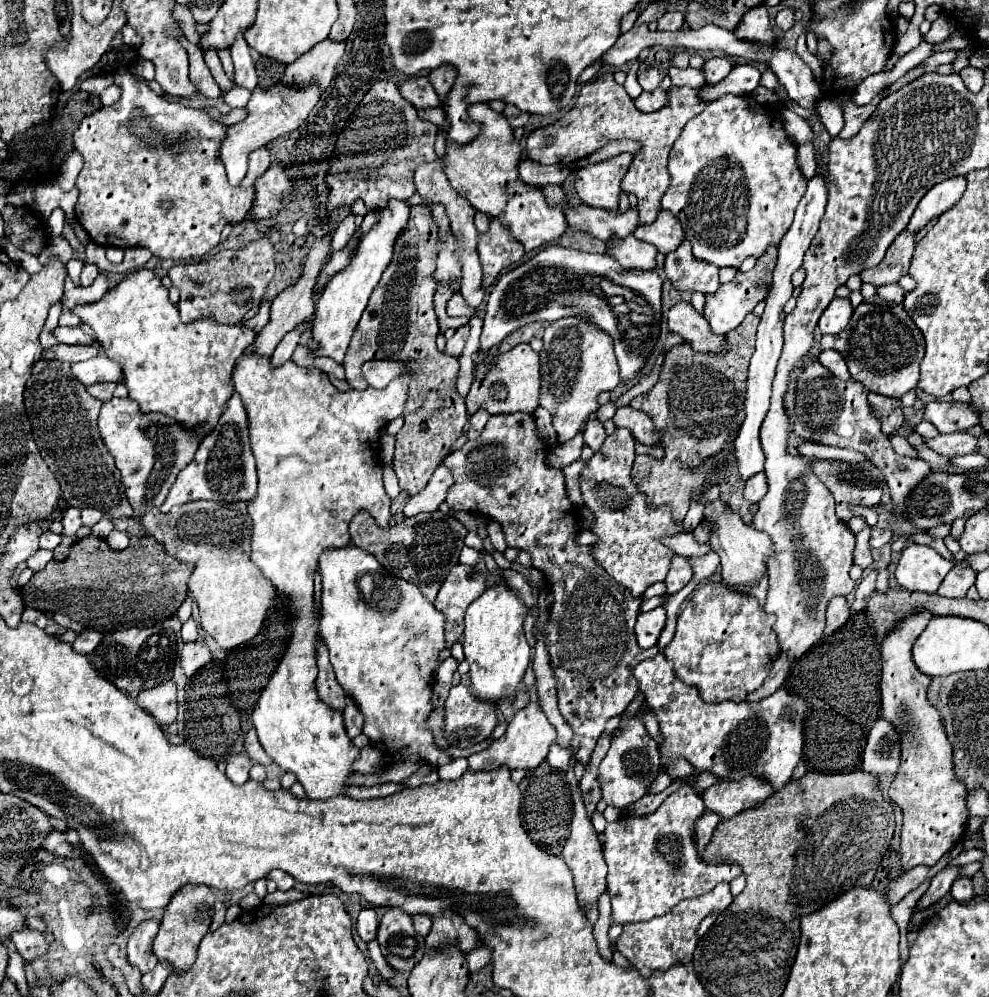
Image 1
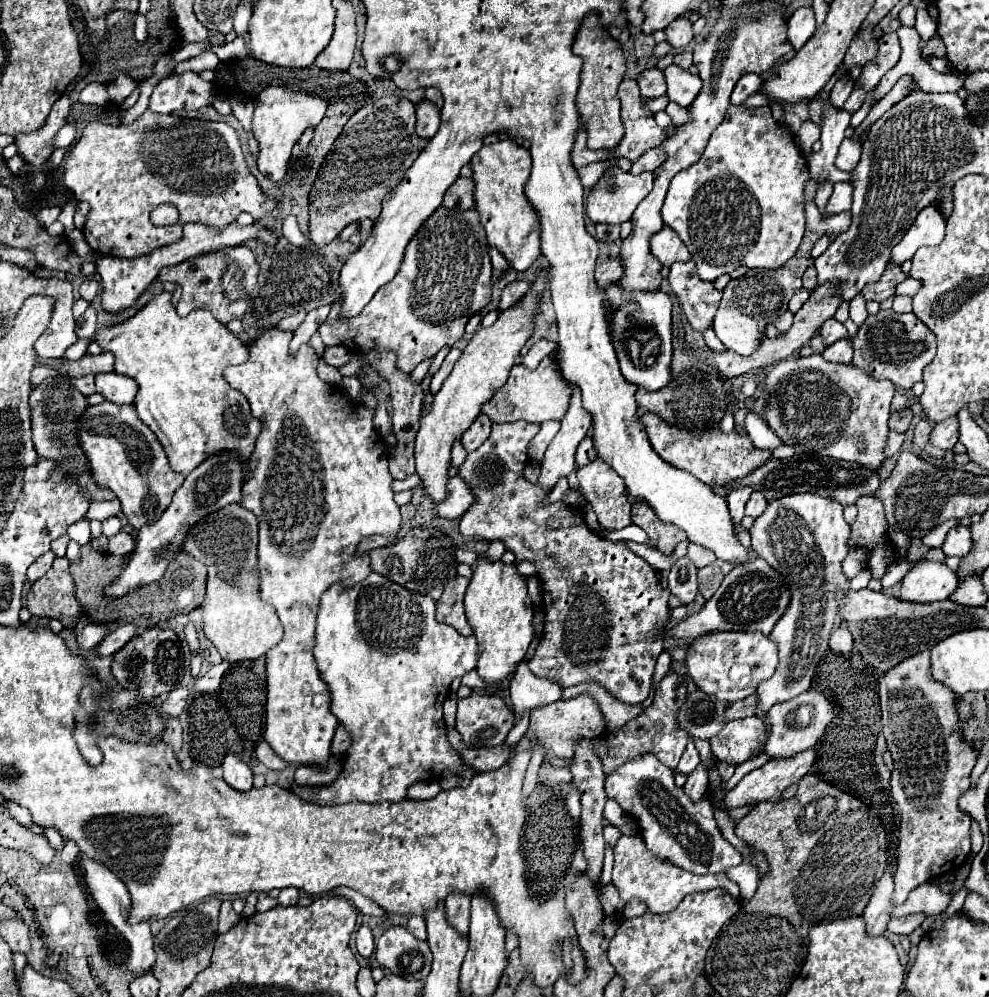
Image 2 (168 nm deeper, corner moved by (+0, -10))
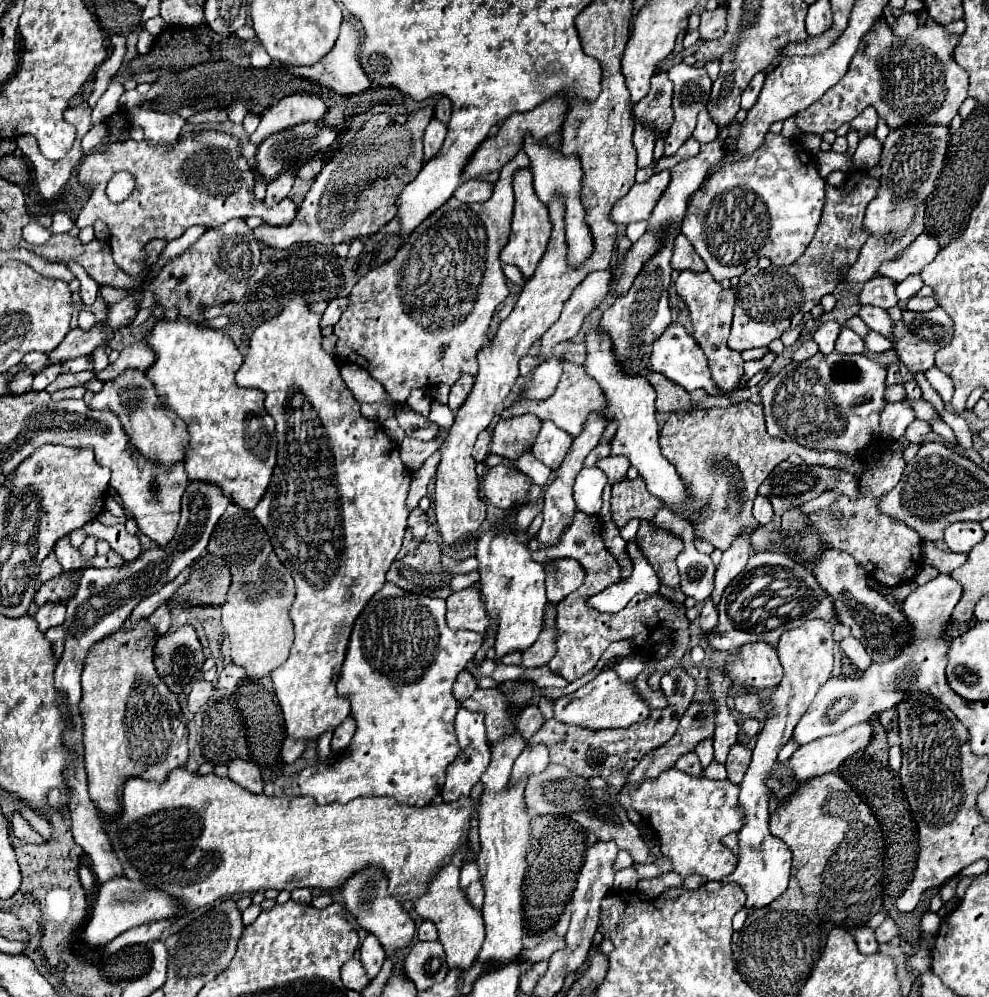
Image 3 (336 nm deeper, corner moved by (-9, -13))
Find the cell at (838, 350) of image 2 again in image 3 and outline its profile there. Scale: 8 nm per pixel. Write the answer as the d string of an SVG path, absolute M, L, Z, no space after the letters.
M843 328L839 338L837 338L835 352L839 352L839 354L861 354L861 352L865 352L863 338L859 334L855 334L853 330Z

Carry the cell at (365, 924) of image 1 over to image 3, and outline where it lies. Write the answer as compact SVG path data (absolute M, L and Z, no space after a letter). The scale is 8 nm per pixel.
M367 934L365 942L361 944L361 962L369 974L369 978L375 978L377 972L381 970L385 960L385 950L381 946L381 942L377 942L375 934Z

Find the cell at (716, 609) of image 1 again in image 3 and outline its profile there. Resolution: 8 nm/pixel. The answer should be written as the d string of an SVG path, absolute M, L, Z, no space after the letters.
M765 642L741 646L727 660L723 672L727 678L731 678L733 688L753 692L775 688L783 678L783 668L779 664L777 652Z

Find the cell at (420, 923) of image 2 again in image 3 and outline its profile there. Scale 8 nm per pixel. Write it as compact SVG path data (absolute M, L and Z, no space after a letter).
M425 920L425 922L419 926L417 936L419 936L419 940L437 940L435 924L433 924L433 922L429 922L429 920Z

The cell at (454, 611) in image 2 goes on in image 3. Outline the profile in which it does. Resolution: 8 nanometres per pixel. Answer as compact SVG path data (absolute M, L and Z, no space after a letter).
M475 586L453 592L447 598L447 626L453 630L465 628L481 634L489 628L485 604Z

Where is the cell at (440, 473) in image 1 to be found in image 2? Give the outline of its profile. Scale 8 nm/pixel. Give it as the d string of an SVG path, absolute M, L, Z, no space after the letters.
M452 477L448 481L448 495L442 503L436 505L436 513L444 519L458 519L474 503L476 503L476 497L474 497L470 485L462 477Z

